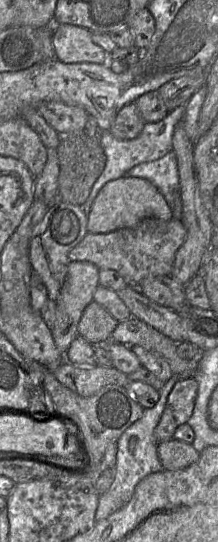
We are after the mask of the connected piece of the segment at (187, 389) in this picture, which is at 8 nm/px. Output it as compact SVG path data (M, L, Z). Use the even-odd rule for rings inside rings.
M185 376L175 382L154 430L156 443L173 438L176 428L189 420L194 409L197 389L198 383L194 376Z

